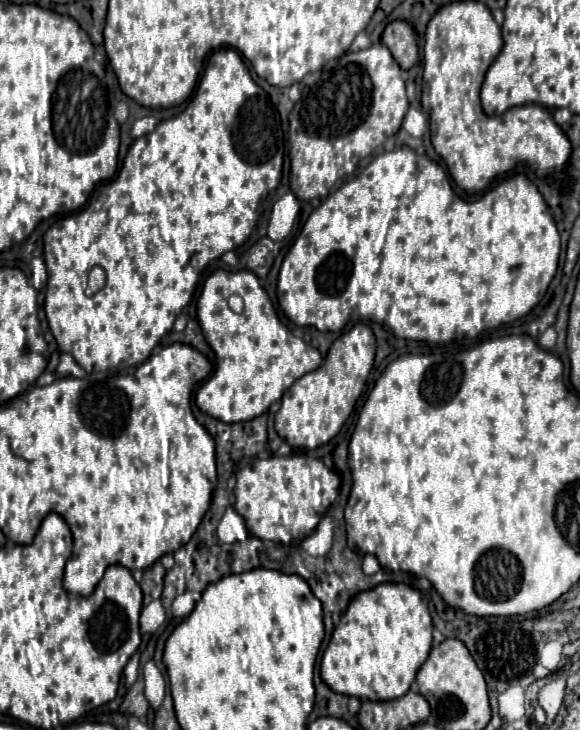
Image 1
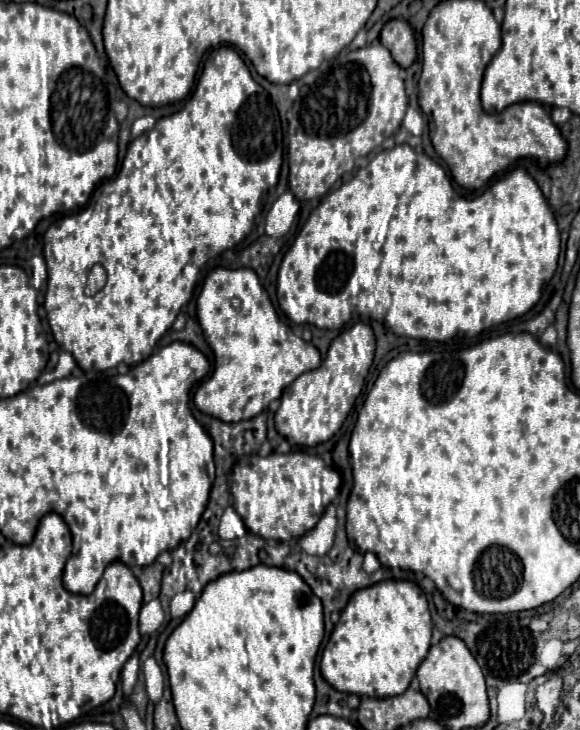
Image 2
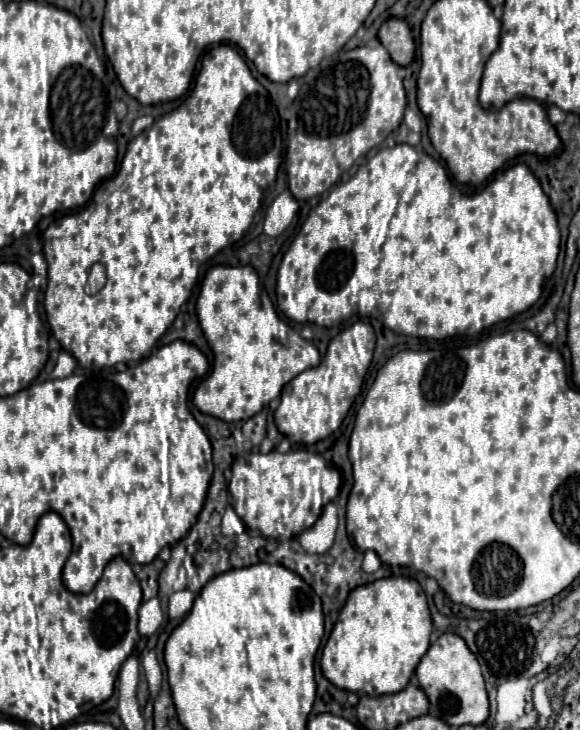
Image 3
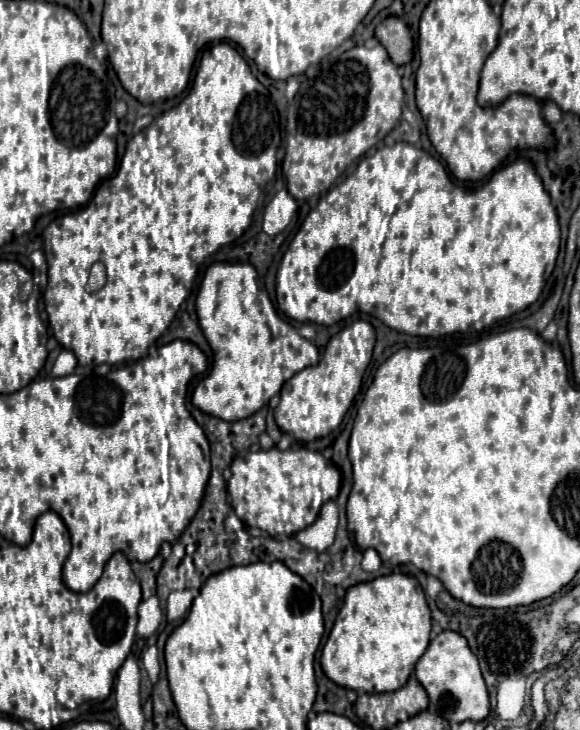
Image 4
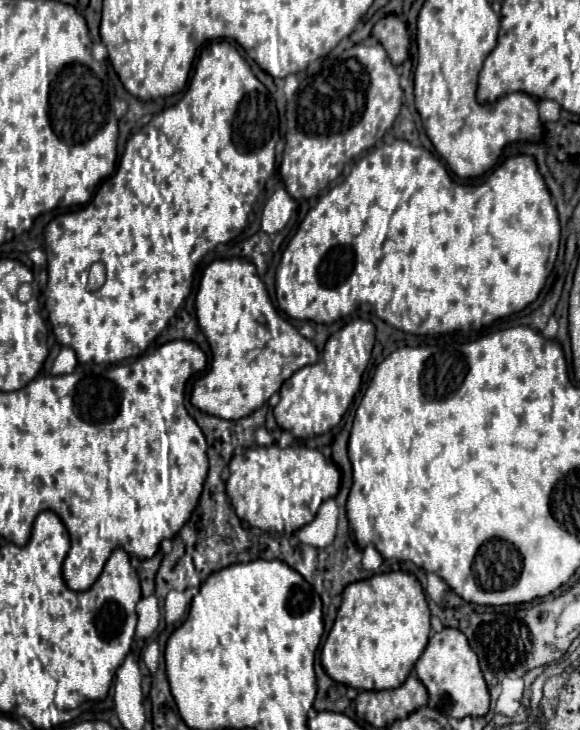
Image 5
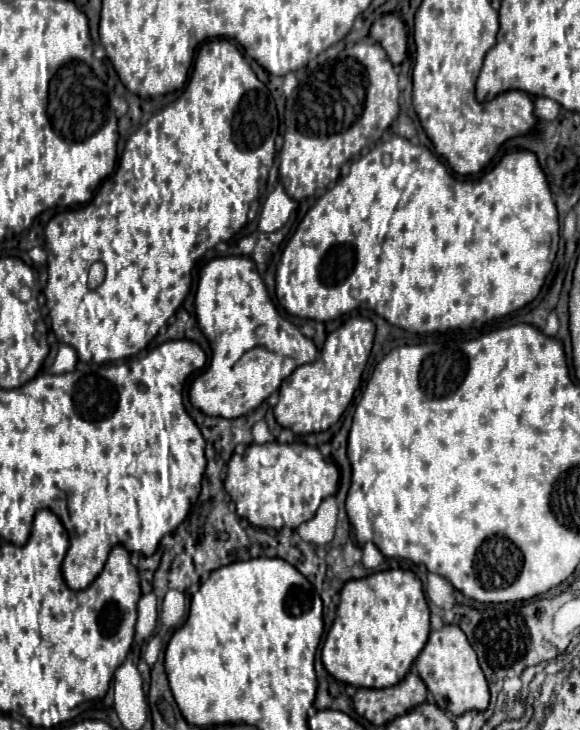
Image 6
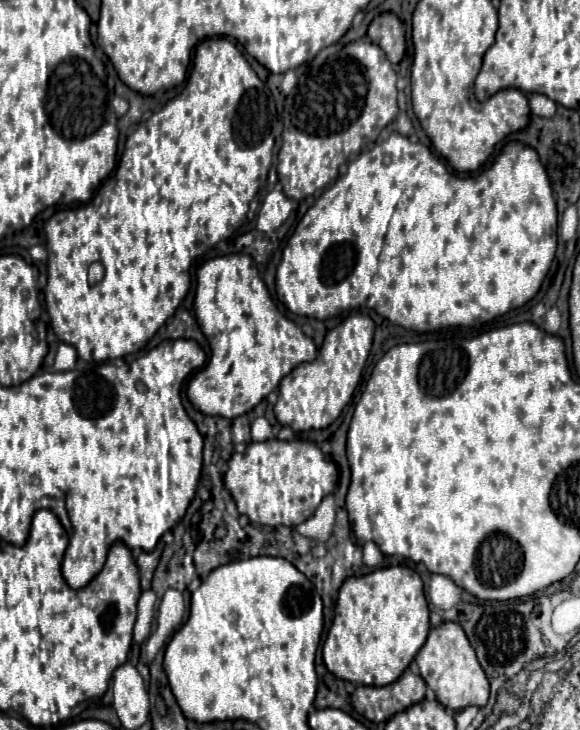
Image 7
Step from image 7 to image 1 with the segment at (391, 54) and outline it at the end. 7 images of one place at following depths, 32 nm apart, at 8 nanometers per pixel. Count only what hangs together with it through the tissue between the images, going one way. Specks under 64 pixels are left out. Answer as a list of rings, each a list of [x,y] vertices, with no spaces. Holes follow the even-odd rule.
[[[404,20],[388,22],[382,34],[382,44],[392,52],[400,68],[408,70],[418,62],[418,44],[414,38],[414,30],[412,26],[408,26],[408,22]]]

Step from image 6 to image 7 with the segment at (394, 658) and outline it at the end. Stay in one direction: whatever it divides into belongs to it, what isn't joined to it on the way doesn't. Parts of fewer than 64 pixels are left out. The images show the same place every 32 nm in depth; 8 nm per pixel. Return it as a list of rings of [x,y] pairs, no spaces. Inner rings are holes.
[[[406,566],[378,568],[364,576],[346,578],[338,592],[338,602],[334,610],[334,622],[326,634],[322,648],[326,668],[342,680],[364,684],[364,686],[386,686],[396,682],[402,672],[410,666],[416,652],[422,648],[430,632],[428,602],[424,596],[424,584],[420,576]]]

